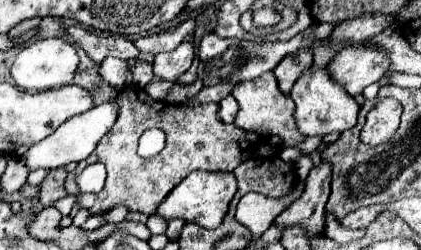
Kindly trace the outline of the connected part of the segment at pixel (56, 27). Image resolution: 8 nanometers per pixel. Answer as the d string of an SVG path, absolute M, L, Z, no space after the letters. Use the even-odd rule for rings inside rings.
M43 18L41 20L41 26L39 26L39 38L51 38L51 36L63 36L63 30L61 30L61 24L53 18Z

